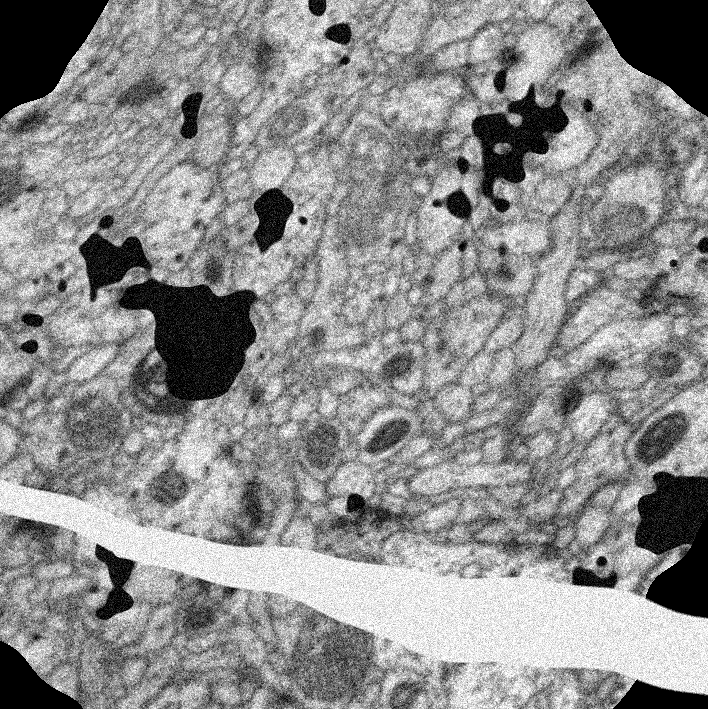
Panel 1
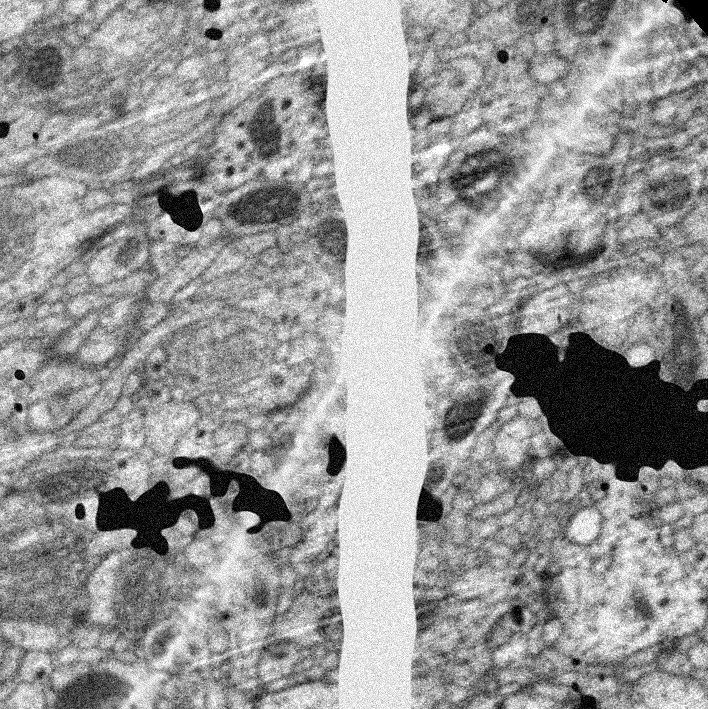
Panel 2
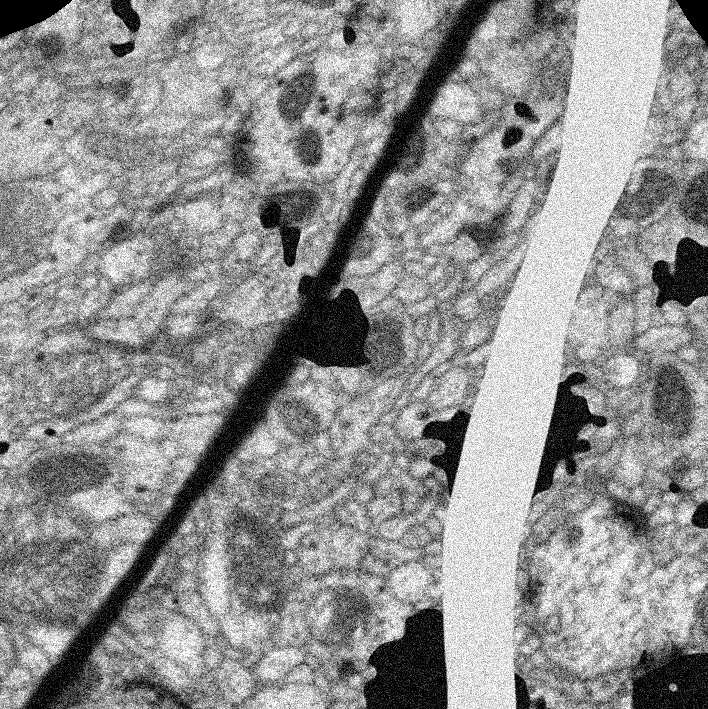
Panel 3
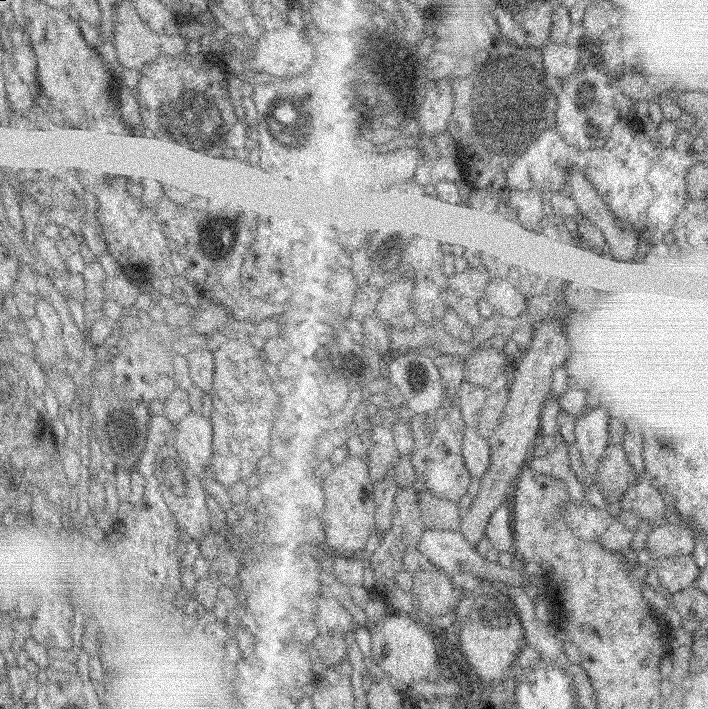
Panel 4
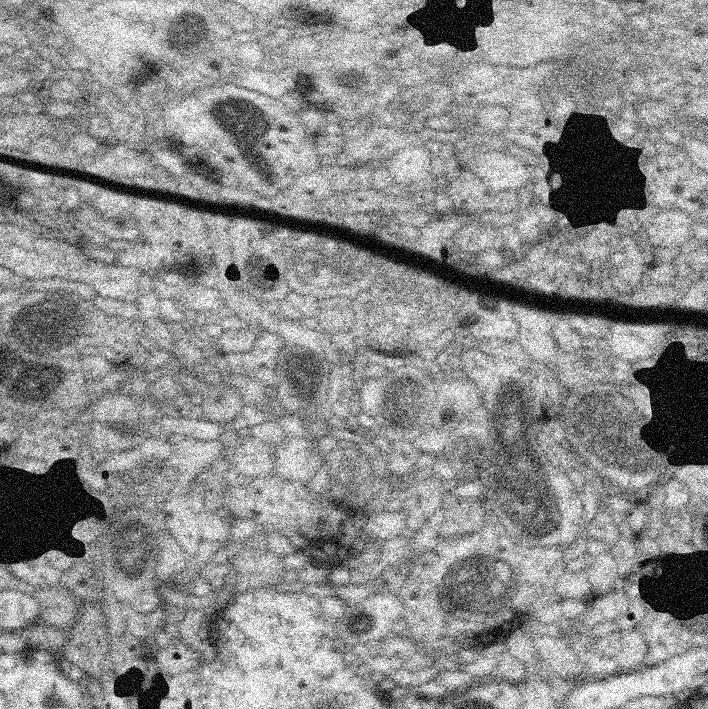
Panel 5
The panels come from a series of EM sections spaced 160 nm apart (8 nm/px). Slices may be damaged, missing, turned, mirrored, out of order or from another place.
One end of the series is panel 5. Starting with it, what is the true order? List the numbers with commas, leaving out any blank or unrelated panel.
5, 3, 2, 1, 4

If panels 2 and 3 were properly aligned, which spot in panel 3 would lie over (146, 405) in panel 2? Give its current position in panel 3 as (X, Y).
(175, 405)

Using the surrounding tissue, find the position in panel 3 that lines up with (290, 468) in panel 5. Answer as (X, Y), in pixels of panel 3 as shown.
(424, 416)

